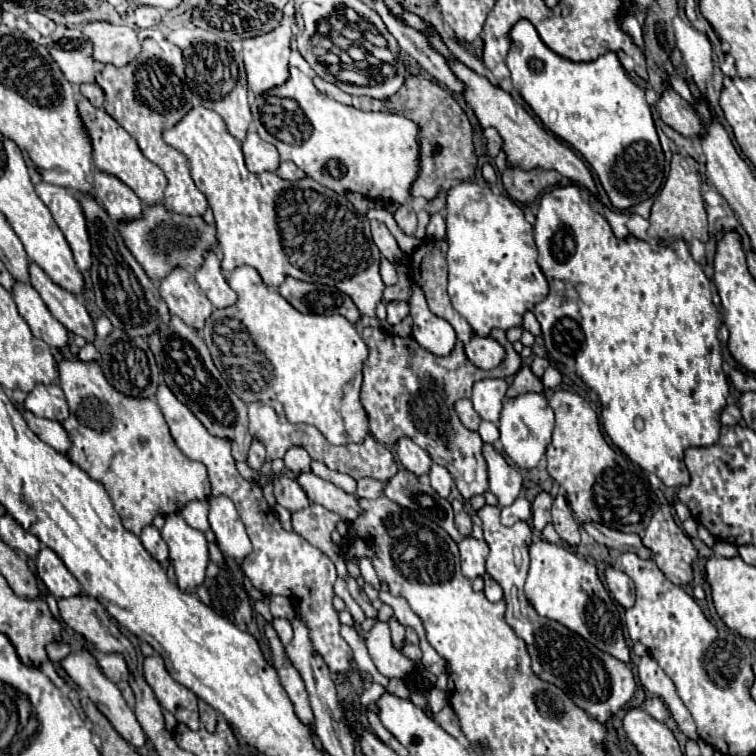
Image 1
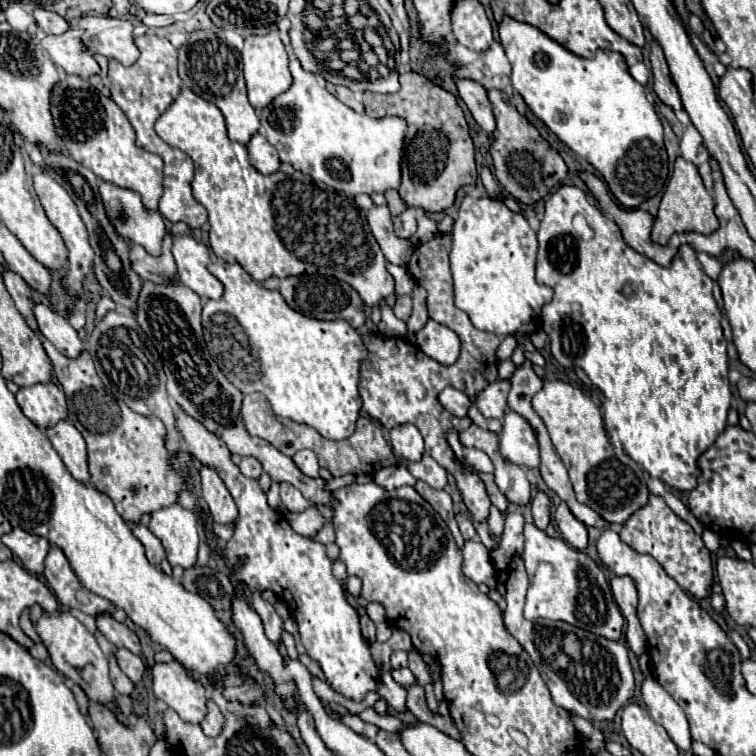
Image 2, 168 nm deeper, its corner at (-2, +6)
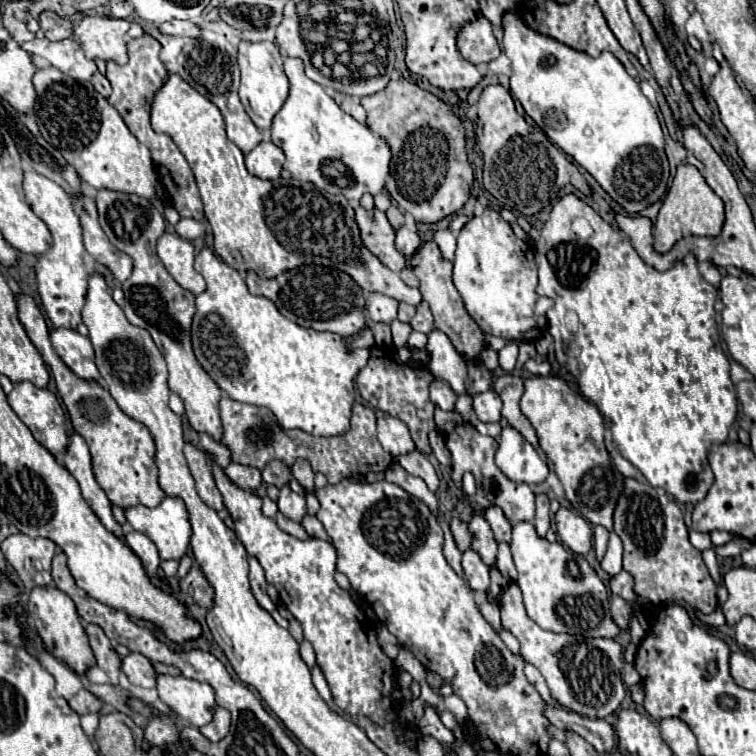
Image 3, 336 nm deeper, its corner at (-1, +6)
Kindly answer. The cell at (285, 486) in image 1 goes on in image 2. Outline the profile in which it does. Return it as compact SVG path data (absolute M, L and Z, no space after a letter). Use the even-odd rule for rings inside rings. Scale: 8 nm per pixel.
M281 483L281 501L291 513L305 511L311 505L311 501L307 501L303 497L303 493L299 493L299 489L295 489L293 485L287 485L287 483Z

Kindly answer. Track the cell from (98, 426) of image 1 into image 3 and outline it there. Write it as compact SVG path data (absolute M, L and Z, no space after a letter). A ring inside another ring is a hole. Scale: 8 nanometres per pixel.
M30 295L18 297L18 315L20 315L20 321L22 321L30 341L40 351L46 365L52 369L58 393L70 413L72 427L88 443L90 453L92 453L96 481L106 491L108 499L112 503L120 505L122 509L134 507L134 505L156 507L164 499L166 493L158 485L158 469L156 469L156 461L154 461L156 447L154 447L150 431L142 423L124 415L104 385L92 383L92 381L82 381L80 377L74 377L74 373L70 373L70 369L54 353L54 349L50 345L46 319Z

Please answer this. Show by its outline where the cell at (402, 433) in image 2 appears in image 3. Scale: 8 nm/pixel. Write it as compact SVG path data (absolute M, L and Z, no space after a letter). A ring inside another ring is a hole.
M380 415L376 423L378 423L378 441L380 441L380 445L388 453L392 453L394 457L406 455L406 453L416 449L408 427L402 421L398 421L396 417Z

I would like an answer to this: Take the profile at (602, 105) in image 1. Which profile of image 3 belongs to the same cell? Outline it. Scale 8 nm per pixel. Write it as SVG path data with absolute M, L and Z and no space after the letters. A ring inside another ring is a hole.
M516 13L504 15L504 53L512 61L510 93L518 99L528 117L556 143L566 155L570 155L580 167L584 167L600 187L630 215L638 215L664 197L668 189L668 159L664 153L664 135L658 115L650 101L642 95L640 85L630 77L624 65L608 51L598 57L590 57L576 51L552 37L546 37L530 29Z

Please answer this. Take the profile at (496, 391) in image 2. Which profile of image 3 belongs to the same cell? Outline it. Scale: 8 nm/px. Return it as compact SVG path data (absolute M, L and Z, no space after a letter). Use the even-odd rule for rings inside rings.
M490 389L486 393L480 393L474 397L474 413L482 423L498 423L500 421L500 409L502 409L502 401L500 397Z

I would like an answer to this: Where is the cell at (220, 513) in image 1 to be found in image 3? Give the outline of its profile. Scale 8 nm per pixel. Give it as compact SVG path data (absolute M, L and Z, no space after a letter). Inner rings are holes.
M186 443L184 445L184 455L186 455L186 461L190 465L190 473L196 481L196 491L198 491L200 499L208 507L220 511L224 507L224 501L222 501L222 495L220 495L220 491L214 483L214 475L212 475L212 469L208 465L206 453L192 443Z

